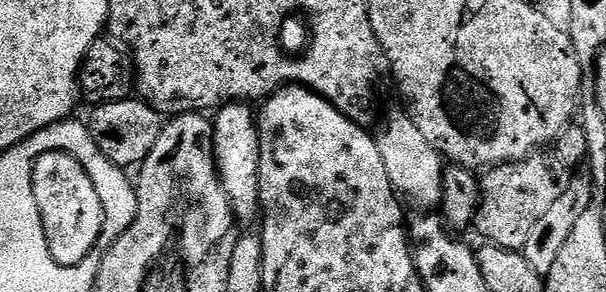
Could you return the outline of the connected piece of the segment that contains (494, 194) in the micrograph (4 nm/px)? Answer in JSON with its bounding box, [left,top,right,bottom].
[473,155,573,251]

